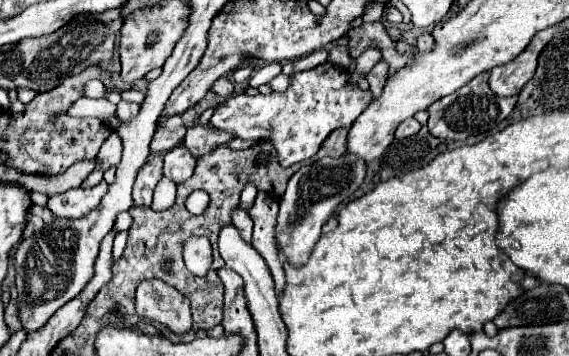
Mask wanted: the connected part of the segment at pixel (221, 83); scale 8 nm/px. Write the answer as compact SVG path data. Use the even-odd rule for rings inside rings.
M219 78L213 86L211 86L211 92L213 94L219 94L219 96L231 96L234 92L233 82L229 78Z

